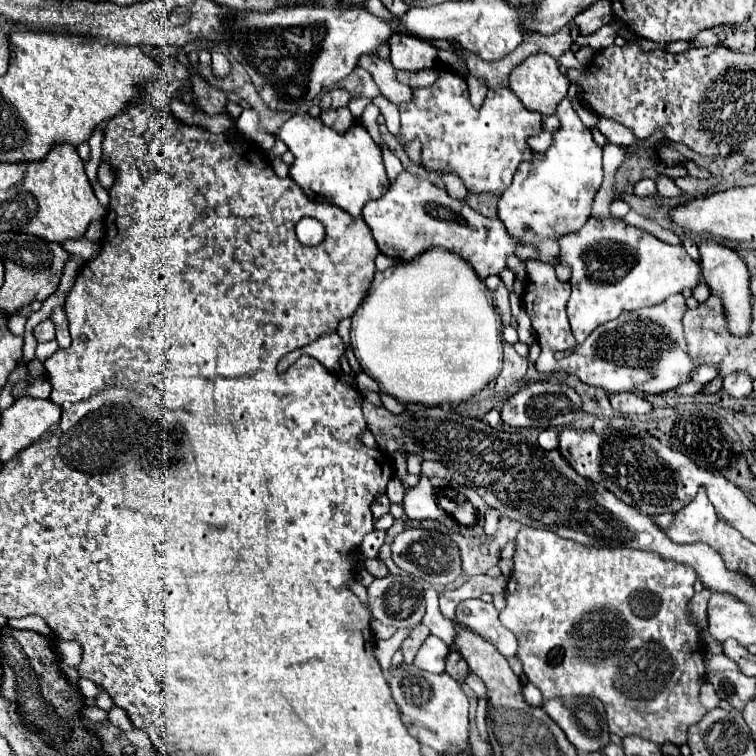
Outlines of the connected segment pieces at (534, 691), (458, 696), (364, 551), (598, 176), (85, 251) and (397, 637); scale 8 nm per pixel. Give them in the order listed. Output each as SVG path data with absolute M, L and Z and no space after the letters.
M528 682L528 684L522 688L522 696L524 696L524 700L526 700L528 706L542 708L542 696L540 696L540 690L538 690L534 684Z
M400 664L390 670L388 684L402 716L416 726L418 742L434 748L438 754L468 752L468 698L460 682L444 674L420 672L414 664Z
M374 530L372 534L368 534L366 538L363 538L360 554L364 558L376 558L382 544L384 544L384 540L386 540L386 530Z
M568 98L558 104L556 116L562 124L552 132L552 146L542 154L534 152L530 162L522 162L512 184L498 200L498 218L508 232L524 242L516 252L522 262L538 258L546 264L556 264L556 236L586 224L590 202L603 182L603 150L572 110Z
M68 240L68 242L62 242L62 246L64 246L64 250L68 254L80 254L84 260L92 260L98 254L98 250L100 250L90 240L72 240L72 242Z
M404 628L398 630L390 640L377 640L374 644L374 658L380 662L380 666L390 666L390 660L394 656L394 652L398 650L398 646L404 642L404 638L410 636L414 628Z

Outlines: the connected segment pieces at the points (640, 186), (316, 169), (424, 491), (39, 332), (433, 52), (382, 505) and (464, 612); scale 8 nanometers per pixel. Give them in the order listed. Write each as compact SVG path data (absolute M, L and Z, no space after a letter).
M650 178L640 180L638 184L634 184L634 194L636 196L654 196L656 194L656 182Z
M294 114L278 128L276 138L286 142L288 150L294 154L290 176L296 184L300 184L310 200L340 206L350 216L360 218L364 204L380 198L390 188L382 152L362 124L354 124L340 134L326 126L320 118L312 118L310 114Z
M422 476L420 484L416 488L408 488L402 500L404 512L410 520L436 520L444 524L450 534L452 532L462 532L462 528L440 508L438 504L438 484L426 476Z
M52 320L40 322L40 324L34 328L34 338L36 338L38 342L50 342L50 340L54 340L54 324L52 324Z
M392 36L390 62L396 70L432 70L438 66L438 48L424 40L412 40L412 36Z
M378 496L374 502L372 502L372 512L374 512L374 518L382 518L384 514L390 512L390 500L386 496Z
M480 598L464 600L456 610L456 622L476 630L476 634L492 642L506 658L516 656L518 638L498 620L498 610L492 602L482 602Z

